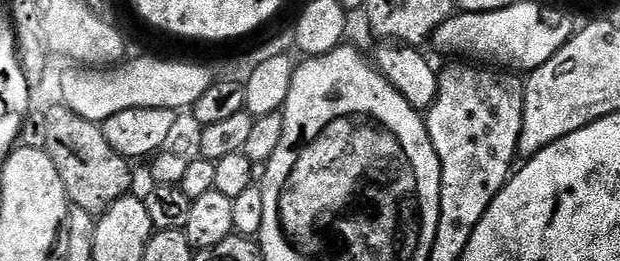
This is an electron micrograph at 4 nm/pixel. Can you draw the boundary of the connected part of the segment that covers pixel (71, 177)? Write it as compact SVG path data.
M55 103L46 108L47 143L45 150L62 178L71 205L99 217L115 201L132 190L133 173L128 160L115 153L103 137L100 126L79 117L70 107Z

